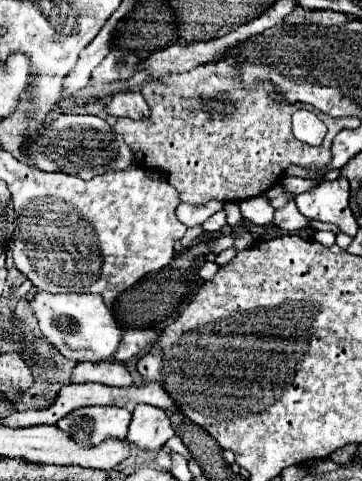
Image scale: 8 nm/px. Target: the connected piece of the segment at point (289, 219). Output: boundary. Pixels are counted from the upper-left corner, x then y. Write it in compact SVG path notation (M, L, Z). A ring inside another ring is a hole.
M289 202L284 208L276 209L273 219L278 219L278 227L289 233L295 233L300 228L308 226L306 216L302 216L294 202Z

